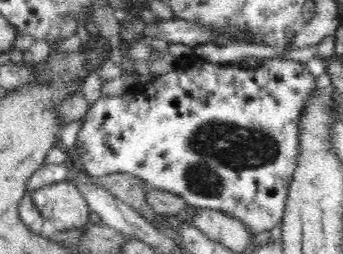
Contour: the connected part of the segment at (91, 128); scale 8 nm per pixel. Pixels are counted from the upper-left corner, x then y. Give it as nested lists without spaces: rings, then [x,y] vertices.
[[[264,58],[256,68],[244,68],[238,63],[218,63],[210,61],[200,62],[194,60],[186,68],[176,68],[168,74],[156,77],[145,86],[144,94],[131,91],[122,96],[101,96],[88,109],[83,118],[83,124],[77,133],[76,145],[71,151],[72,159],[79,162],[90,176],[101,177],[112,173],[128,173],[144,181],[148,189],[160,189],[172,194],[182,196],[189,207],[201,209],[214,209],[224,211],[230,217],[238,218],[248,225],[254,236],[270,230],[283,219],[288,200],[290,181],[296,168],[301,148],[300,141],[300,116],[306,108],[306,104],[318,93],[316,78],[308,72],[306,63],[300,60],[284,60],[284,58]]]

